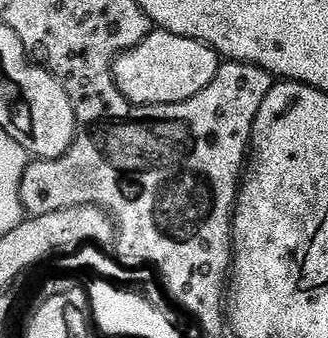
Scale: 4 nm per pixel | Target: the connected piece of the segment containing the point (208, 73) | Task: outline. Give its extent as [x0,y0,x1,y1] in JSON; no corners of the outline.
[113,29,222,105]

